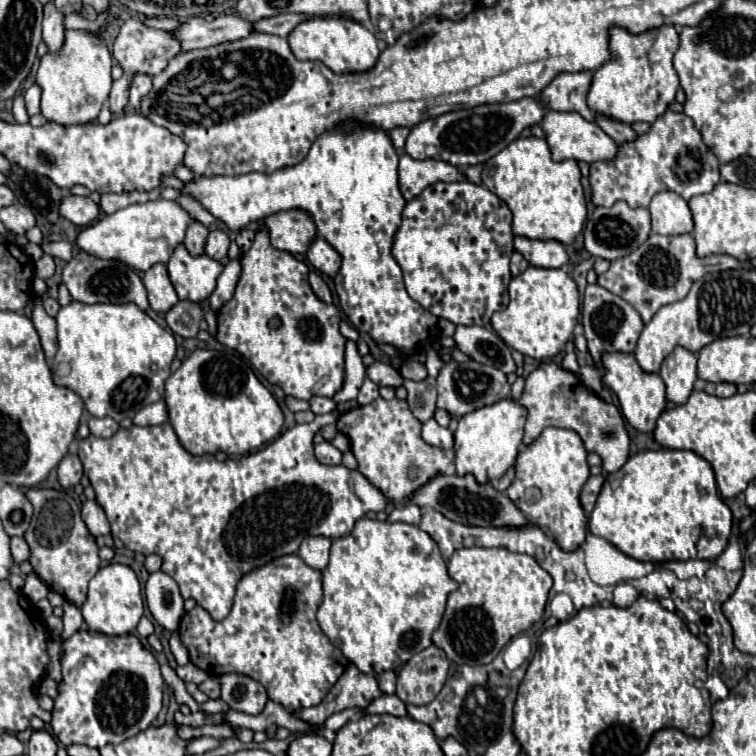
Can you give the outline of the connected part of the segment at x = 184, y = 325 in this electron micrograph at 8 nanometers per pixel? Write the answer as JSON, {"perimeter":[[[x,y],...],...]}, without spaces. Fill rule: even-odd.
{"perimeter":[[[178,302],[166,314],[166,322],[168,322],[170,330],[174,334],[180,334],[182,338],[196,338],[202,318],[204,318],[202,306],[200,304],[188,304],[188,302]]]}

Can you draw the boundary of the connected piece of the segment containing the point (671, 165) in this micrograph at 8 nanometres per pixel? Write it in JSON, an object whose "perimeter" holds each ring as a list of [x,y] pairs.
{"perimeter":[[[666,110],[664,116],[652,124],[650,132],[638,136],[638,140],[620,144],[620,152],[614,160],[590,164],[592,202],[596,206],[612,206],[618,200],[624,200],[630,208],[646,208],[650,200],[664,190],[690,200],[692,196],[712,192],[718,182],[720,168],[716,156],[712,156],[692,120],[682,112],[672,110]]]}

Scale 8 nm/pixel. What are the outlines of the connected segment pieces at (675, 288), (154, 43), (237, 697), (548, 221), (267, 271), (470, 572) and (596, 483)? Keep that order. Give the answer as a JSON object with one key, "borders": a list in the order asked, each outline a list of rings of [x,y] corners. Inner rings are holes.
{"borders":[[[[650,234],[650,238],[636,248],[632,254],[614,260],[608,268],[608,272],[598,276],[598,284],[612,294],[624,298],[628,304],[632,304],[644,322],[650,322],[652,316],[658,312],[658,308],[684,300],[696,280],[700,280],[706,272],[724,272],[724,270],[736,270],[740,268],[740,262],[732,256],[704,256],[700,258],[696,254],[696,242],[690,234],[682,236],[662,236],[662,234]]],[[[128,18],[122,28],[120,28],[120,34],[114,42],[114,50],[112,50],[112,56],[116,58],[116,62],[120,64],[120,68],[124,70],[122,78],[114,82],[112,86],[112,92],[110,92],[110,98],[108,98],[108,104],[110,104],[110,110],[112,114],[120,114],[126,110],[126,104],[128,104],[128,86],[132,82],[132,78],[136,74],[148,74],[148,76],[156,76],[160,74],[168,62],[178,56],[182,52],[182,44],[180,40],[172,34],[172,32],[166,32],[166,30],[156,30],[156,28],[150,28],[146,26],[142,20],[138,18]]],[[[224,674],[222,680],[222,700],[240,712],[260,714],[268,702],[264,686],[242,674]]],[[[536,136],[518,138],[500,154],[490,158],[482,170],[484,186],[502,198],[512,214],[512,230],[530,240],[558,240],[572,244],[582,232],[588,208],[582,190],[582,172],[576,160],[554,162],[546,140]]],[[[264,224],[240,262],[242,276],[234,298],[218,310],[216,340],[250,360],[252,366],[270,384],[280,386],[286,396],[298,400],[310,400],[314,396],[332,398],[344,384],[346,338],[338,330],[338,308],[316,298],[308,284],[308,266],[290,252],[272,248]],[[274,318],[280,320],[278,328],[270,326]]],[[[460,548],[448,562],[448,574],[458,582],[458,590],[448,596],[444,618],[436,628],[432,640],[446,652],[448,660],[456,664],[490,664],[510,638],[524,630],[530,630],[544,616],[544,608],[552,588],[552,576],[542,570],[532,556],[516,554],[506,548]]],[[[598,474],[598,476],[590,476],[588,482],[584,484],[584,488],[582,488],[582,492],[580,492],[580,500],[582,500],[582,506],[584,506],[586,514],[592,512],[592,508],[594,508],[594,504],[596,504],[596,498],[598,498],[598,494],[600,494],[600,490],[602,490],[604,480],[606,480],[606,476],[604,476],[604,474]]]]}

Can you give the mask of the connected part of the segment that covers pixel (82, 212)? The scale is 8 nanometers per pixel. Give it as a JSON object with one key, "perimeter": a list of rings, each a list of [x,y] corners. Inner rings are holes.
{"perimeter":[[[68,196],[60,204],[60,214],[68,218],[76,226],[90,226],[100,216],[100,206],[92,202],[92,198],[80,198],[80,196]]]}

